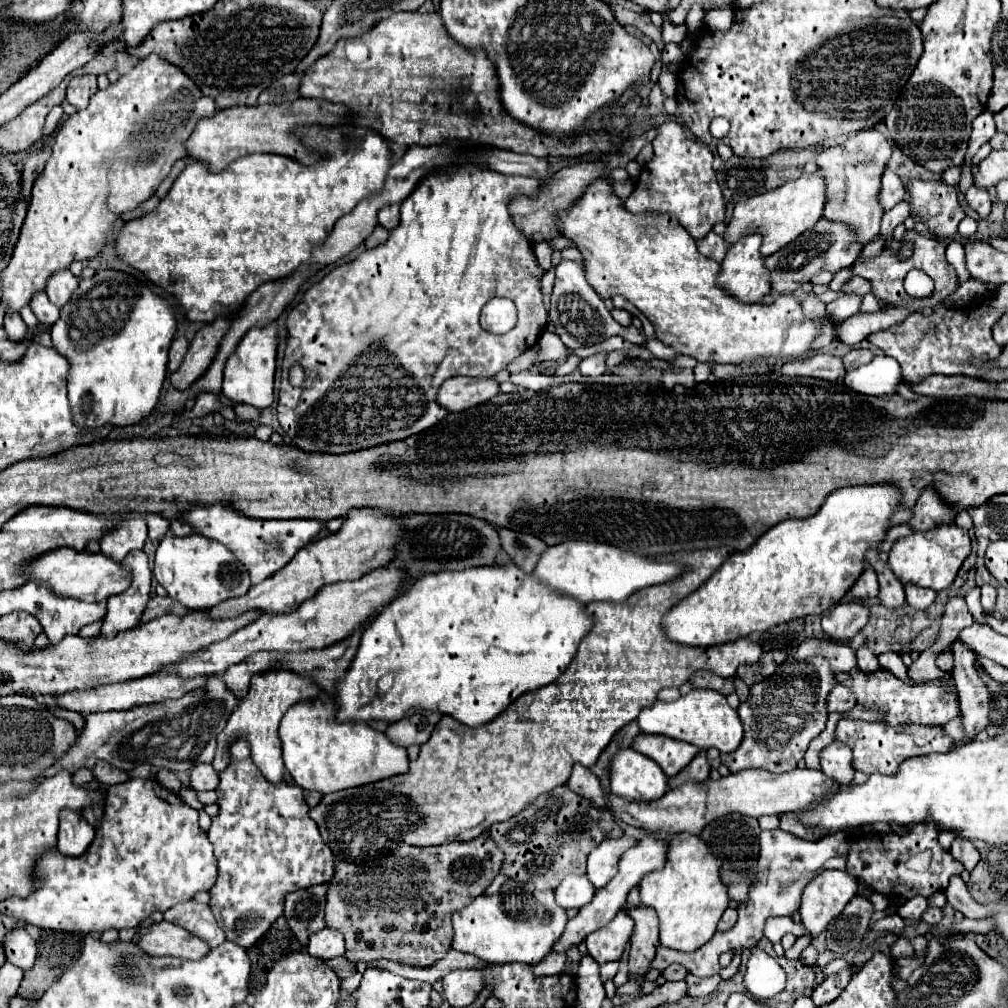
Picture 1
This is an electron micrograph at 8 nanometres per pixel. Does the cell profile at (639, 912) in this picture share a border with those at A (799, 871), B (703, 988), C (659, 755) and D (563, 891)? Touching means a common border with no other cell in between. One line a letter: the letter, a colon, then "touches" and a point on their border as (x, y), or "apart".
A: touches (654, 956)
B: apart
C: apart
D: apart

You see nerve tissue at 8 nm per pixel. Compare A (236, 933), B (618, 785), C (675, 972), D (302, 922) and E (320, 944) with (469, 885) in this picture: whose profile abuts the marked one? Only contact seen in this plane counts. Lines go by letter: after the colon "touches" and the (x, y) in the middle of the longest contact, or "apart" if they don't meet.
A: touches (334, 871)
B: apart
C: apart
D: touches (325, 904)
E: touches (342, 936)

